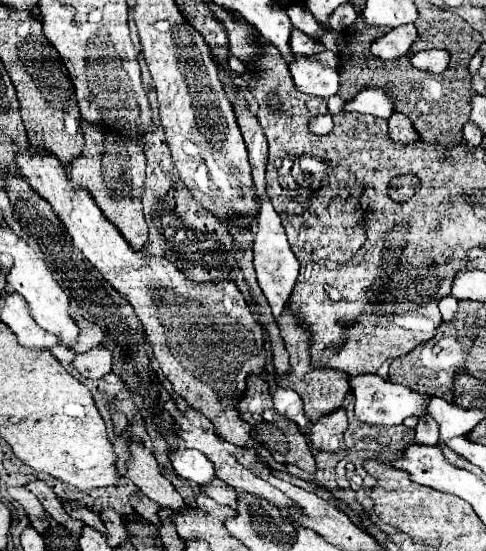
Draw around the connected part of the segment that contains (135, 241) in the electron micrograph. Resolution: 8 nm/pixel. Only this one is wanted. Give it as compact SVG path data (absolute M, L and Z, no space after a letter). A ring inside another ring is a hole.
M84 119L80 127L82 127L86 143L84 143L82 155L74 159L70 165L70 181L90 191L92 199L96 199L98 207L114 223L114 227L120 229L128 245L134 251L136 249L140 251L148 239L148 227L146 227L146 219L144 219L142 205L140 205L142 191L144 191L144 179L146 179L144 149L136 141L116 135L114 131L106 131L100 125L90 125Z

